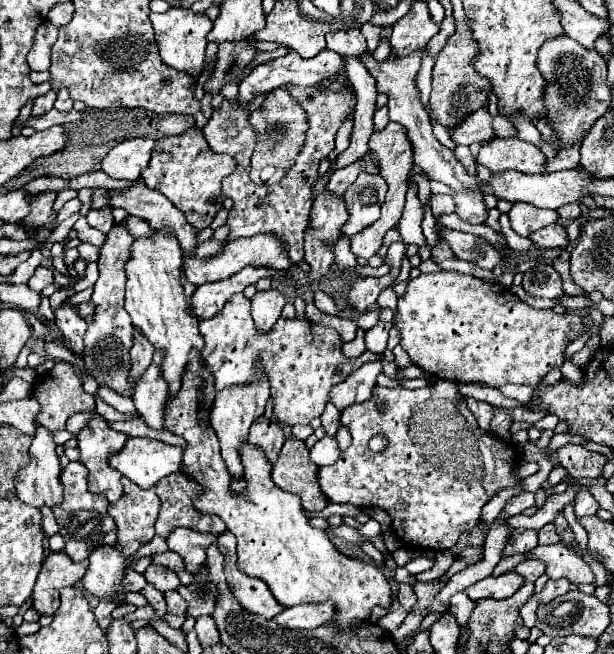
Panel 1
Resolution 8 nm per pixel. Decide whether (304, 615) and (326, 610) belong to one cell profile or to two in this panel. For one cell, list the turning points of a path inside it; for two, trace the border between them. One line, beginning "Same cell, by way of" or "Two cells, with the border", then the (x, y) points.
Same cell, by way of (319, 610)

